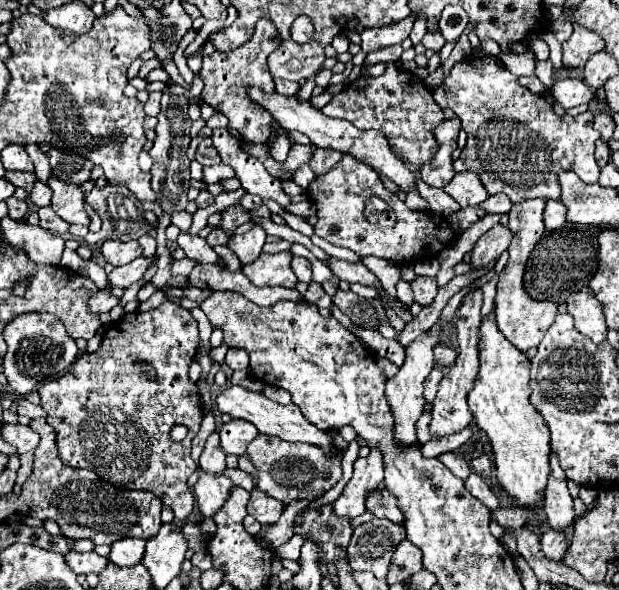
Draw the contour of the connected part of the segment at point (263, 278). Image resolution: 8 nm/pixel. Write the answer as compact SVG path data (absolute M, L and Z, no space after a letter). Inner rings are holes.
M291 252L261 254L253 264L245 264L241 272L255 286L287 286L297 284L297 276L291 270Z

